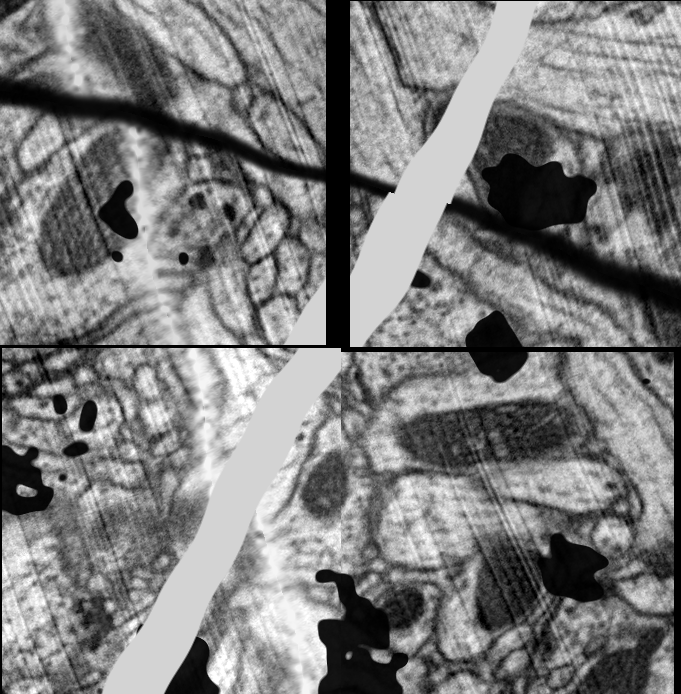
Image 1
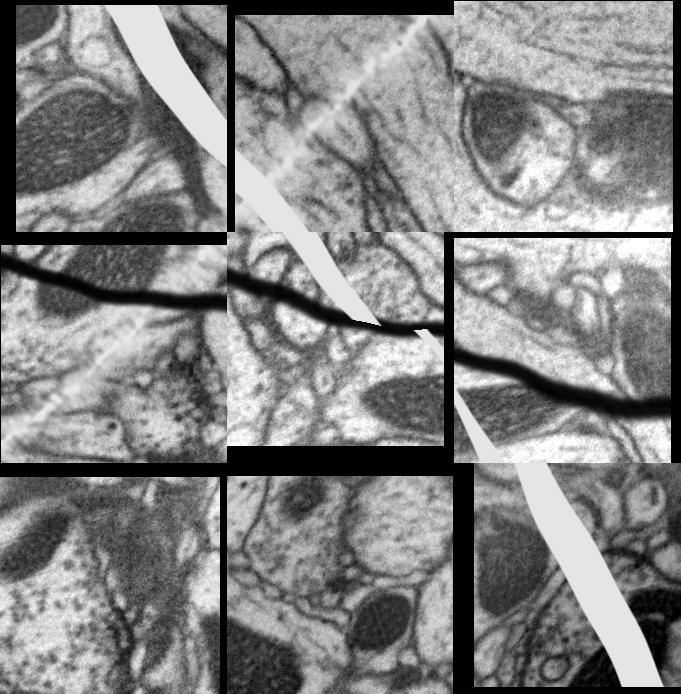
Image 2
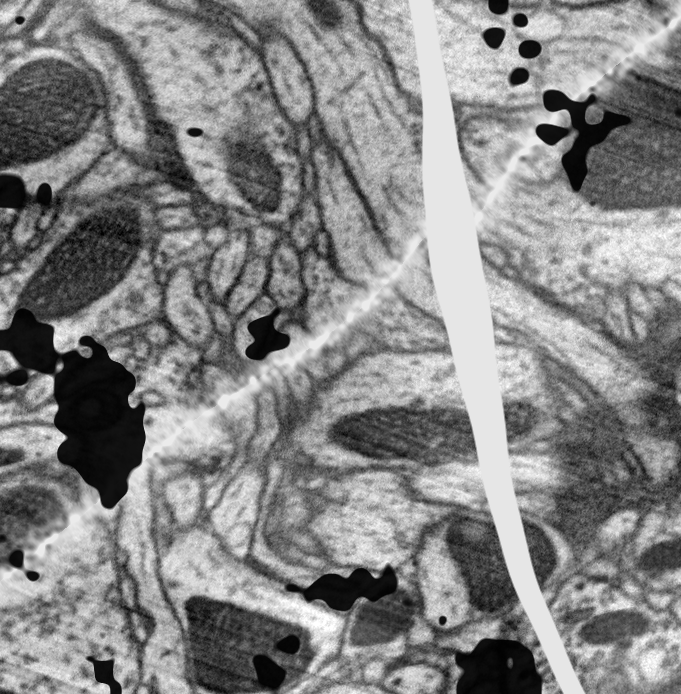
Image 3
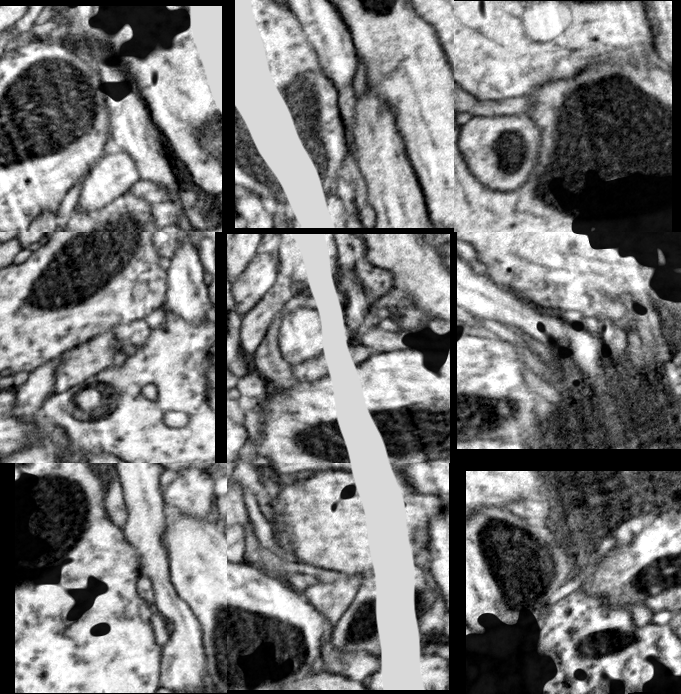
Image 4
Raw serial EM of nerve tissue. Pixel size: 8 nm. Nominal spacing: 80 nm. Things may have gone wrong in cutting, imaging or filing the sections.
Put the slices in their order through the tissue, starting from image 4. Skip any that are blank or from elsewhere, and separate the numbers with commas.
4, 3, 2, 1

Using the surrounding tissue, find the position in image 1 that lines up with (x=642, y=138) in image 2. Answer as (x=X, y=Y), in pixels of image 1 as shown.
(x=644, y=168)

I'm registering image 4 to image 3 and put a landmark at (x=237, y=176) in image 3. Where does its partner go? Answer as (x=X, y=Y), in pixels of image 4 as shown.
(x=248, y=167)

